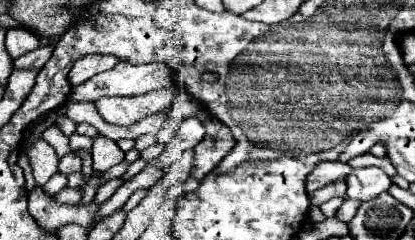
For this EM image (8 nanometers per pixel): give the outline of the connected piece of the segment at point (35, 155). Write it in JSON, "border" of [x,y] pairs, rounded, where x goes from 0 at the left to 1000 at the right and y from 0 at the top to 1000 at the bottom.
{"border":[[[89,579],[70,613],[70,671],[75,671],[80,738],[84,738],[89,771],[108,771],[137,721],[142,654],[137,654],[133,621],[108,579]]]}

